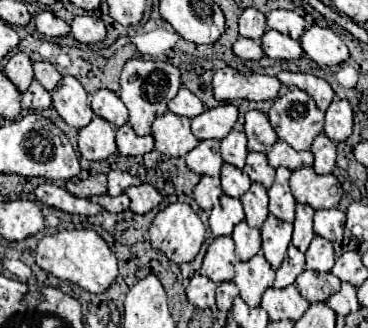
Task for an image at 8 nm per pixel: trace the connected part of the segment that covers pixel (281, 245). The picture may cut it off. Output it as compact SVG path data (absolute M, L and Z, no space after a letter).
M269 215L267 221L263 223L261 227L263 255L267 257L273 269L277 269L283 263L283 257L291 243L291 233L293 233L293 223L281 221L275 215Z

